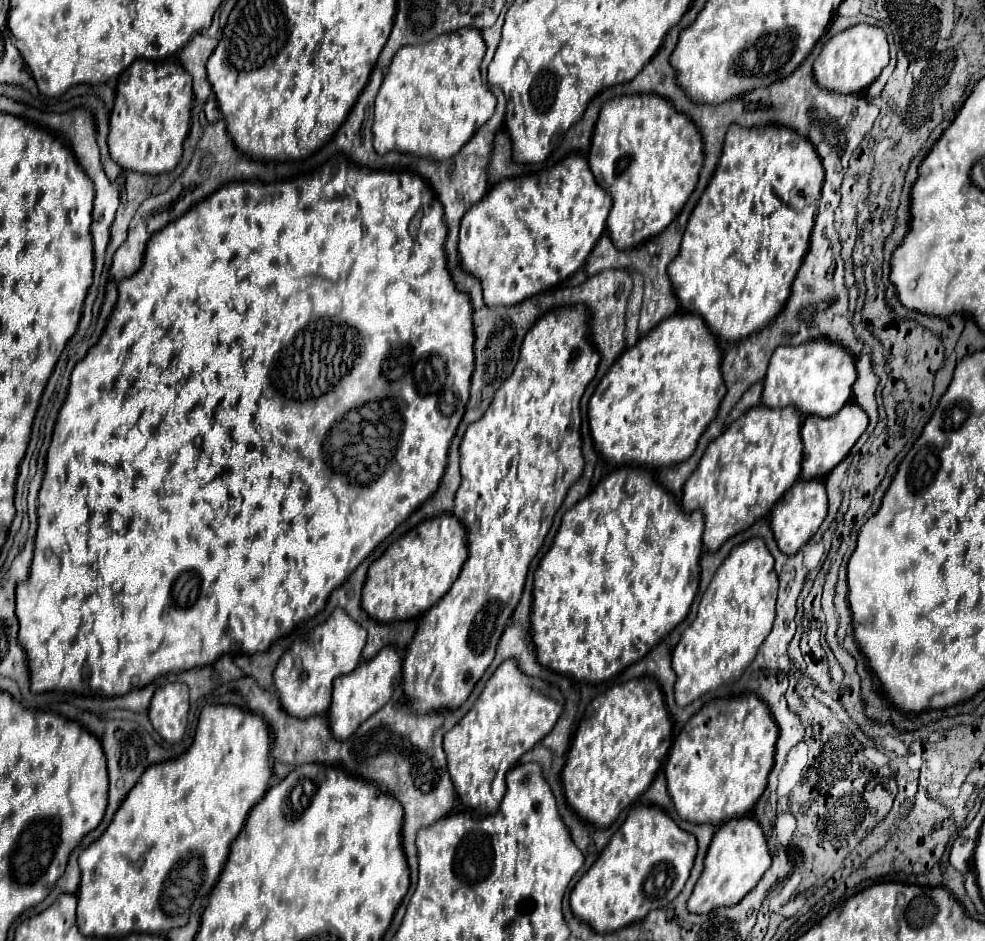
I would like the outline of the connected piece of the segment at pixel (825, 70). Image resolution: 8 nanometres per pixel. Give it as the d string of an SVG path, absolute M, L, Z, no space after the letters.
M855 25L837 33L823 45L819 57L815 59L813 73L815 81L823 83L823 89L847 95L865 91L879 77L883 67L887 67L887 63L889 63L889 45L885 31L873 25Z

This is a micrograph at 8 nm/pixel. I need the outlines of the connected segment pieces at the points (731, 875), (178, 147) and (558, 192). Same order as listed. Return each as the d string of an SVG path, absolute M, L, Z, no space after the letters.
M745 815L739 819L729 819L713 835L713 841L705 857L703 875L699 877L687 901L687 909L691 913L709 913L713 907L739 903L759 883L759 879L769 867L771 853L763 829L759 827L759 823L755 823L755 817Z
M137 59L117 85L117 99L111 113L111 131L107 137L111 159L129 171L159 175L171 171L183 155L183 139L189 133L193 105L191 75L181 63Z
M569 153L563 161L543 173L499 181L467 211L467 215L463 215L459 231L461 265L465 271L481 279L483 297L489 307L521 303L523 299L565 281L585 265L587 255L605 229L609 211L611 195L597 185L587 159L579 153Z

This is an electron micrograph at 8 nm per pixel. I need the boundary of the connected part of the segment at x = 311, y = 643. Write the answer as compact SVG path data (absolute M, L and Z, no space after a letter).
M335 609L325 623L315 627L313 635L305 641L295 641L279 659L273 673L275 687L283 709L297 719L325 715L331 703L333 679L351 673L361 659L367 631L355 623L343 609Z

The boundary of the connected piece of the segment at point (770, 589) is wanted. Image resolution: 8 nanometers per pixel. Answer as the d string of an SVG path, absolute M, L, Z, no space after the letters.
M753 537L729 553L699 603L697 619L685 629L673 651L673 671L677 673L675 701L681 707L741 677L773 627L777 587L779 579L763 539Z

